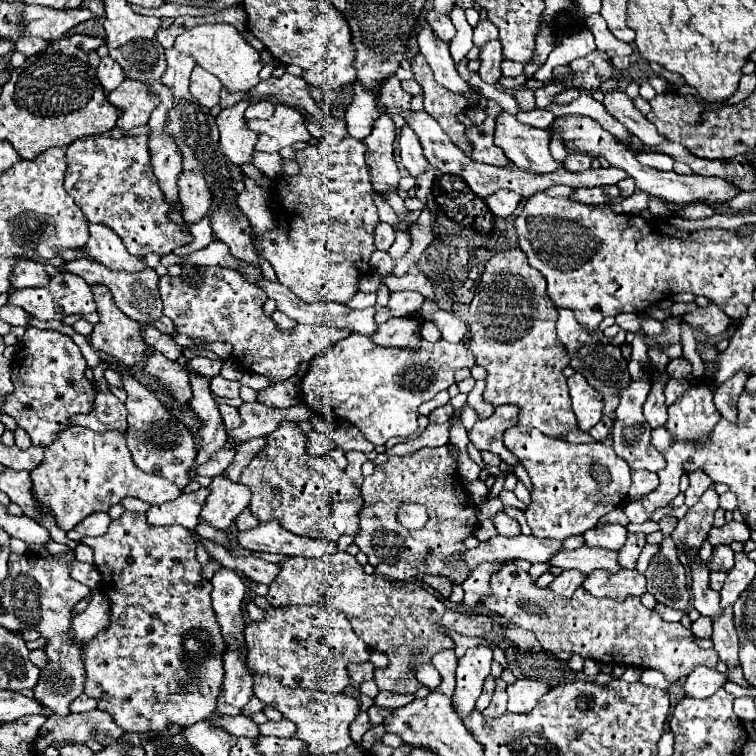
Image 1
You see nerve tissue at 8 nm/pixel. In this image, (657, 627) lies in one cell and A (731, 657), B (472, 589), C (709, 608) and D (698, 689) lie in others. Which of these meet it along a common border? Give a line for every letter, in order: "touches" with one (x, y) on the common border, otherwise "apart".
A: touches (717, 652)
B: touches (489, 582)
C: apart
D: touches (697, 666)

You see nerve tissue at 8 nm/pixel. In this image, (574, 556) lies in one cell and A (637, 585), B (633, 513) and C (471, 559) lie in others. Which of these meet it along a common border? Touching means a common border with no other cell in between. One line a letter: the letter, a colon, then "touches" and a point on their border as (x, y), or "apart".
A: touches (605, 569)
B: apart
C: touches (552, 553)

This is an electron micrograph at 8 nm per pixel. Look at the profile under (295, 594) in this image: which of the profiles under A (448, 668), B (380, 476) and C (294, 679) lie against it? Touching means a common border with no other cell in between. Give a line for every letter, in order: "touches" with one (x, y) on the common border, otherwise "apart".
A: touches (439, 652)
B: touches (402, 579)
C: touches (331, 607)

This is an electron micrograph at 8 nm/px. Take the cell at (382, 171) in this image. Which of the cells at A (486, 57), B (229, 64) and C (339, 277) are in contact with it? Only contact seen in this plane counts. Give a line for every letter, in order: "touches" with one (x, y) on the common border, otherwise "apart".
A: apart
B: apart
C: touches (367, 166)

